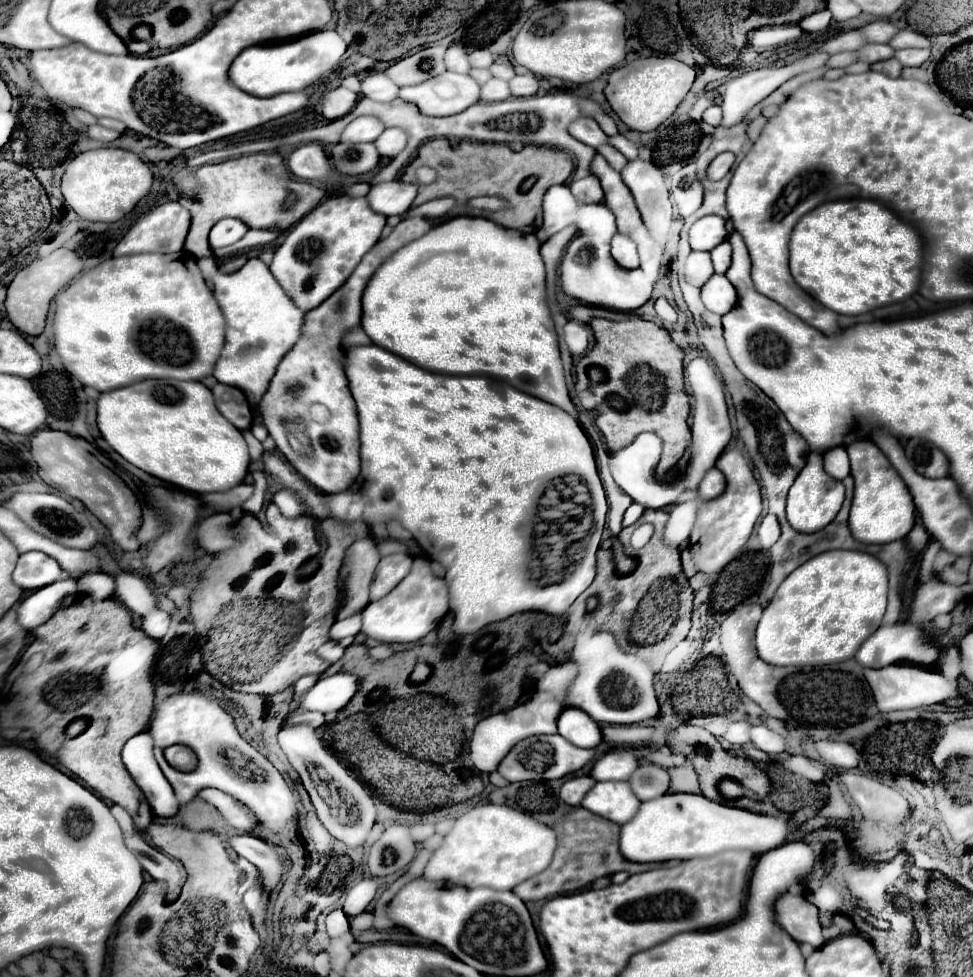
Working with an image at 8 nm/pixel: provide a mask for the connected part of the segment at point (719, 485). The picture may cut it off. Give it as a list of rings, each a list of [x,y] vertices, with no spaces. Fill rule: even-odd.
[[[711,468],[699,484],[699,494],[701,498],[711,500],[711,498],[721,496],[723,492],[725,492],[725,476],[717,468]]]

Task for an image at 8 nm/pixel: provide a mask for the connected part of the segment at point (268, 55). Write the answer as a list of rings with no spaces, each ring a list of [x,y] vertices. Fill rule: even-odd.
[[[335,30],[311,32],[309,36],[273,46],[249,46],[233,60],[229,68],[229,78],[237,88],[261,98],[269,98],[281,92],[297,92],[311,86],[325,72],[333,70],[345,50],[347,44]]]

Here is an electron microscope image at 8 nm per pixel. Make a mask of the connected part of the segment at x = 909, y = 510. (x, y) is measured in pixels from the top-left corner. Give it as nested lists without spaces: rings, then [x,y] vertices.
[[[871,440],[851,442],[845,450],[849,454],[851,476],[855,480],[853,504],[849,512],[849,530],[853,538],[865,544],[887,544],[905,538],[915,524],[915,504],[897,470]]]

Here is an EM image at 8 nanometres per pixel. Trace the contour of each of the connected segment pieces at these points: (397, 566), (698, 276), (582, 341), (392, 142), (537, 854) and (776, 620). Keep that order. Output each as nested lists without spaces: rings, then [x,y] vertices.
[[[389,554],[381,558],[371,582],[371,602],[387,596],[409,572],[413,558],[409,554]]]
[[[691,252],[685,264],[685,278],[693,286],[703,286],[713,274],[711,254],[709,252]]]
[[[569,320],[565,324],[565,342],[571,350],[571,354],[583,354],[587,350],[587,330],[583,328],[583,324]]]
[[[387,128],[375,140],[375,146],[377,146],[377,150],[379,150],[381,156],[395,158],[407,146],[407,134],[405,134],[405,130],[399,130],[399,128]]]
[[[483,804],[467,810],[455,820],[443,846],[433,852],[425,866],[427,880],[449,880],[459,886],[487,886],[493,890],[513,890],[527,878],[541,874],[553,860],[555,832],[509,806]]]
[[[823,552],[795,568],[763,610],[757,626],[759,658],[773,666],[799,668],[845,662],[879,628],[885,604],[885,564],[865,552]]]

